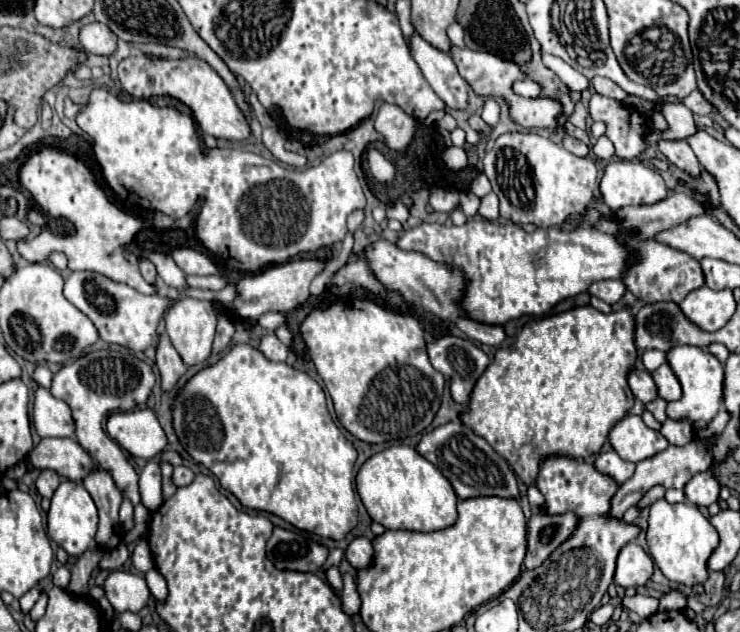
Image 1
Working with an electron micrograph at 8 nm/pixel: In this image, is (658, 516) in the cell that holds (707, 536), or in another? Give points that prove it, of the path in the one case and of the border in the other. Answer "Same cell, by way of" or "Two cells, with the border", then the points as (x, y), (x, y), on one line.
Same cell, by way of (698, 523), (683, 526), (669, 520)

